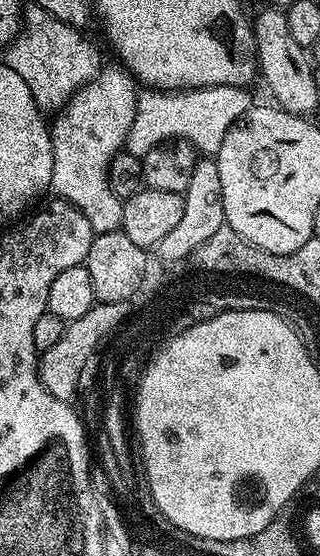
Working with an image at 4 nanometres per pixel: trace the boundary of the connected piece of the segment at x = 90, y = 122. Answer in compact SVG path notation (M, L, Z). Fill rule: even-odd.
M119 62L103 66L97 76L84 87L77 90L72 100L55 117L50 125L50 138L53 143L53 171L51 188L61 200L72 204L88 216L95 234L121 228L123 200L115 195L110 183L110 165L112 159L125 146L128 131L131 130L138 106L138 83Z

